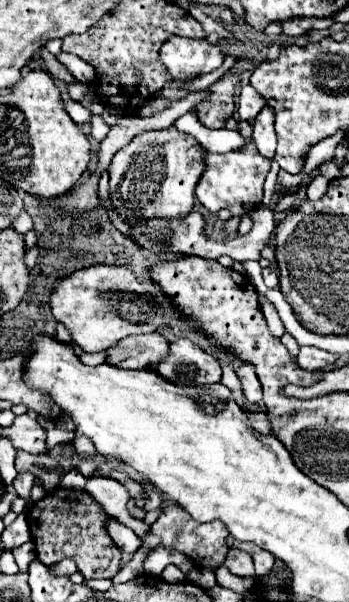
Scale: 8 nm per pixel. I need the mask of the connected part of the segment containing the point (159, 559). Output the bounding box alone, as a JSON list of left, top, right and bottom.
[144,546,194,576]

